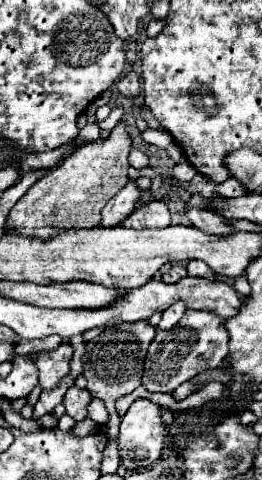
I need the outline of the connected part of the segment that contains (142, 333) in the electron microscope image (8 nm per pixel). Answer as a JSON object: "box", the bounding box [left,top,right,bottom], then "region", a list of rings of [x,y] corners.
{"box":[83,320,157,414],"region":[[[149,320],[121,322],[117,326],[105,328],[95,340],[85,344],[83,376],[87,380],[87,390],[105,402],[109,414],[115,414],[115,402],[119,398],[131,394],[135,388],[141,386],[143,362],[155,334],[157,334],[157,328],[151,326]]]}

